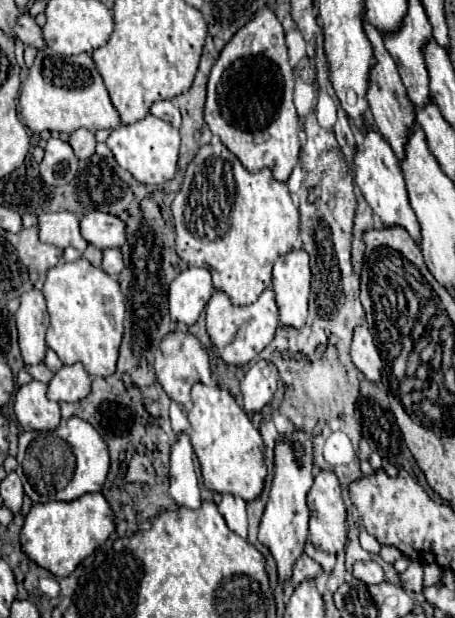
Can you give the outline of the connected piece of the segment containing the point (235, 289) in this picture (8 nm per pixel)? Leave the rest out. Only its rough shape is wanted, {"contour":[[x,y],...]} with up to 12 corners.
{"contour":[[219,137],[171,203],[177,255],[235,305],[271,285],[299,209]]}

